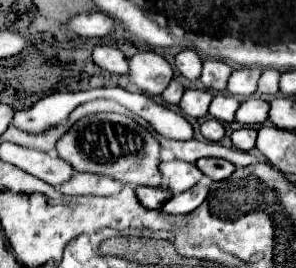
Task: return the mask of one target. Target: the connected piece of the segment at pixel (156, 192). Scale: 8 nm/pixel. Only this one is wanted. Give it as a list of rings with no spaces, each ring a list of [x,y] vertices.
[[[137,187],[135,191],[137,191],[141,205],[147,209],[161,209],[165,201],[173,197],[173,193],[169,193],[169,189],[165,187]]]

